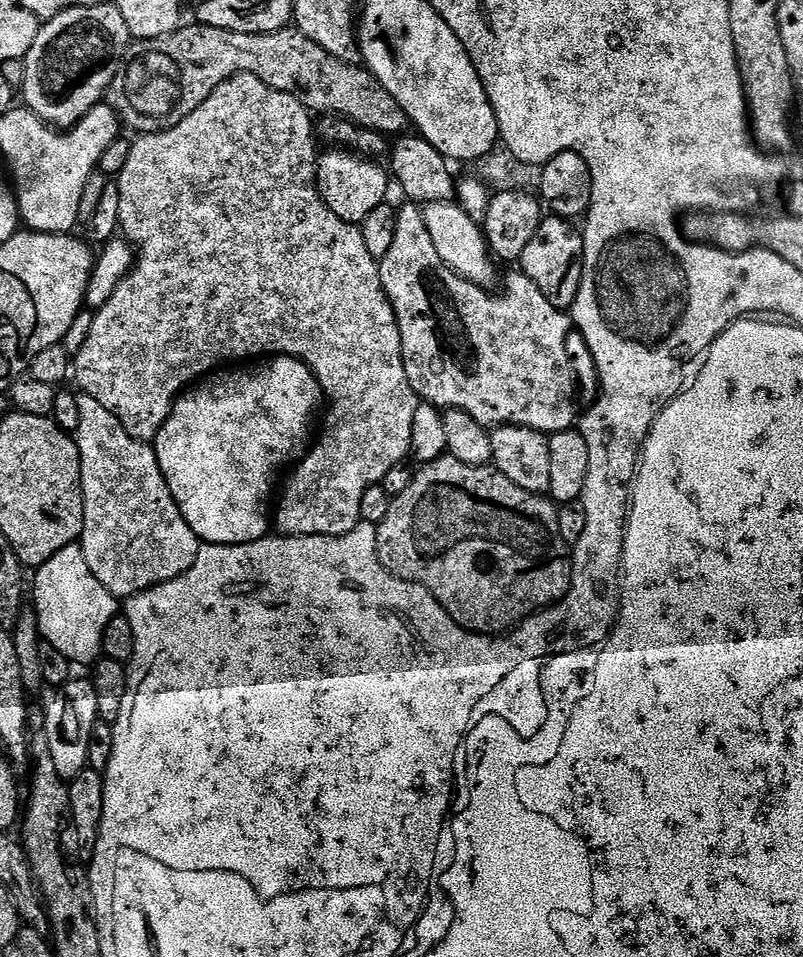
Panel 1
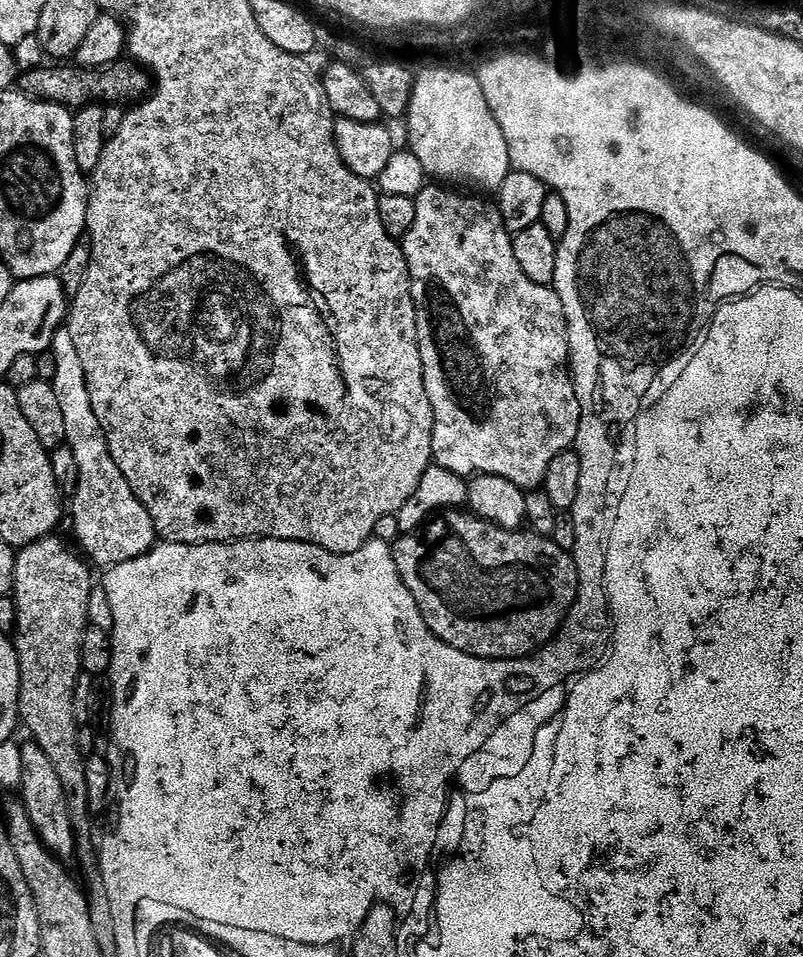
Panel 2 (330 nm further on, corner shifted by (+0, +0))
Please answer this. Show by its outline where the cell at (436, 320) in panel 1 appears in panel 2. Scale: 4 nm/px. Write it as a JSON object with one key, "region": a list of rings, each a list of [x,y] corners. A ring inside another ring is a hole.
{"region":[[[425,186],[414,198],[416,217],[410,234],[402,241],[404,257],[412,279],[412,297],[416,303],[416,321],[420,327],[420,353],[424,367],[426,394],[434,410],[434,434],[432,435],[432,459],[435,467],[445,468],[454,474],[471,478],[474,476],[497,476],[514,482],[514,486],[525,490],[536,490],[543,485],[550,470],[550,462],[558,454],[569,451],[575,445],[580,426],[580,402],[576,398],[574,377],[569,371],[570,353],[568,350],[568,319],[555,287],[530,282],[514,258],[513,233],[502,222],[502,214],[495,203],[487,204],[487,199],[476,194],[447,192],[447,187]]]}

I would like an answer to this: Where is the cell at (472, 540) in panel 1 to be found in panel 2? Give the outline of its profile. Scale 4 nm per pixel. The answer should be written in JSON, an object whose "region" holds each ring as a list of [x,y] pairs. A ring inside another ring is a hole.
{"region":[[[445,510],[439,513],[428,521],[422,532],[423,536],[424,540],[419,540],[421,537],[416,534],[401,535],[392,545],[394,566],[398,566],[398,574],[402,582],[406,582],[406,590],[410,590],[414,602],[418,602],[426,626],[430,626],[430,630],[443,644],[449,644],[454,646],[454,650],[462,650],[462,654],[477,656],[483,660],[522,660],[525,656],[537,655],[540,649],[556,639],[557,632],[564,625],[564,619],[572,614],[572,607],[580,589],[580,572],[576,568],[576,560],[572,557],[572,553],[562,550],[562,546],[558,546],[555,539],[545,539],[531,530],[511,532],[486,522],[480,516],[473,516],[468,510]]]}

